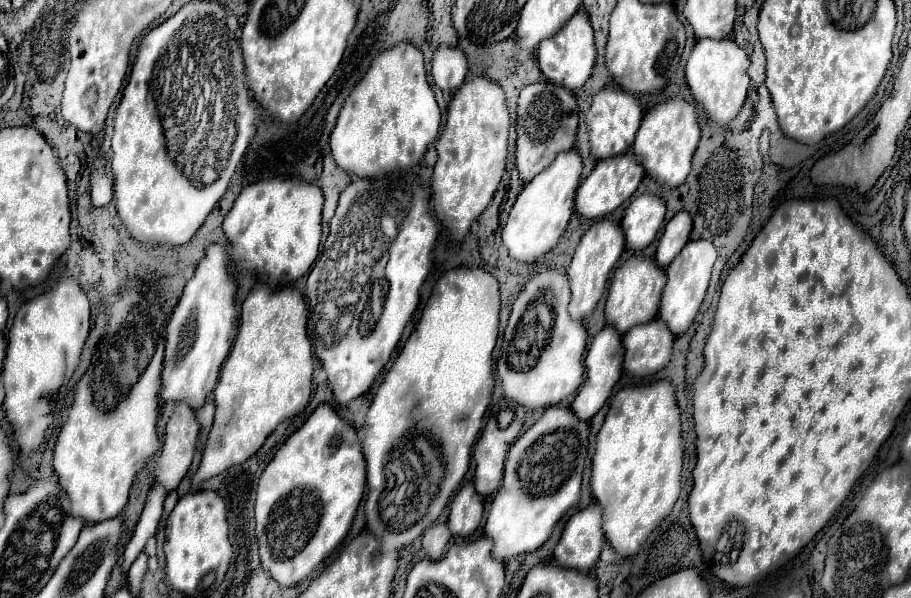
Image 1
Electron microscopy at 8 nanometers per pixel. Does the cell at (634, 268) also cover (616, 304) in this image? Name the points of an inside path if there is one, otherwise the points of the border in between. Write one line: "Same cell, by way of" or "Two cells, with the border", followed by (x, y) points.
Same cell, by way of (622, 291)

